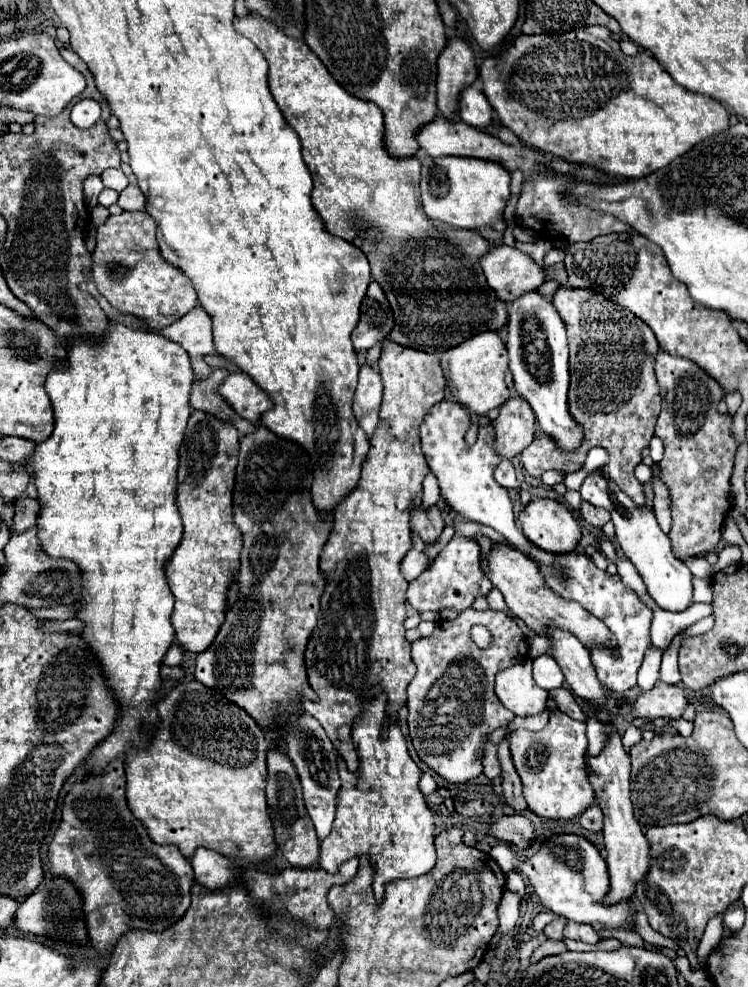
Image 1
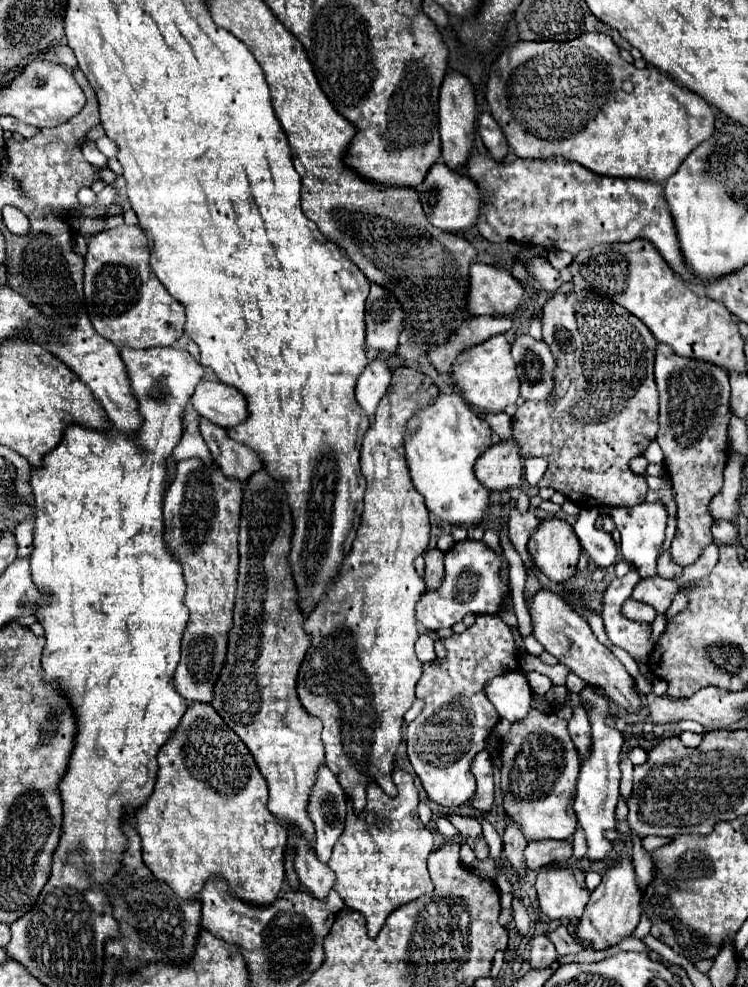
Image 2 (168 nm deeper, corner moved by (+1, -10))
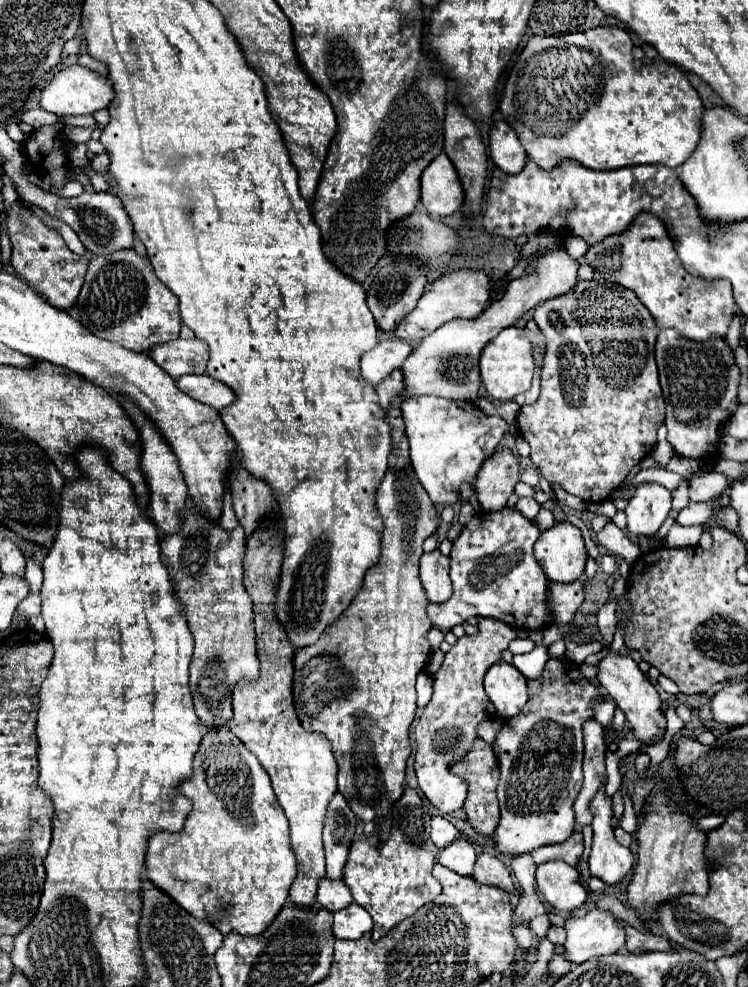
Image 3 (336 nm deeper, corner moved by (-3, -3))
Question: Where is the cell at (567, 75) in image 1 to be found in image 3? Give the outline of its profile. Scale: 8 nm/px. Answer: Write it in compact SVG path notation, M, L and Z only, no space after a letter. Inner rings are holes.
M603 26L603 28L593 28L587 32L575 32L575 34L564 34L561 36L533 36L529 38L527 46L519 54L517 62L511 68L511 74L505 82L505 94L499 104L499 112L507 124L513 126L517 132L521 144L525 146L529 158L539 164L543 170L551 170L563 160L575 160L581 166L589 170L617 170L625 166L637 166L637 164L663 164L669 168L679 168L695 150L699 138L701 138L701 116L703 116L703 102L697 94L697 90L689 84L687 76L679 66L665 62L665 60L655 60L651 64L643 64L641 68L633 66L633 54L631 54L633 42L629 34L623 28L617 26Z

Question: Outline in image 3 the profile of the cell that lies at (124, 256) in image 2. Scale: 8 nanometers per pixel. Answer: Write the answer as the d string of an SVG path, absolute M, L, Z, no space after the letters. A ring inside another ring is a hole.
M135 250L95 256L89 262L77 310L81 324L89 328L89 332L133 352L149 352L159 344L179 338L181 318L177 298L165 288L165 284L161 284L161 280L157 280L149 258L137 256Z

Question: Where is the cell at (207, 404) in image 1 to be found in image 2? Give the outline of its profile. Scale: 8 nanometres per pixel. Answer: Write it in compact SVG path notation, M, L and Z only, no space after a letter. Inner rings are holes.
M201 417L199 431L213 455L213 461L217 461L225 475L245 483L249 475L263 467L261 457L251 447L245 447L243 443L231 439L225 427L217 427L215 423L209 423L209 419Z

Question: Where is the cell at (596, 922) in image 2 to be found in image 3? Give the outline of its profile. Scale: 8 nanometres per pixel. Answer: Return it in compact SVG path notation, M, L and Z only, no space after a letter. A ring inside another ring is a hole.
M593 908L583 918L567 918L563 924L567 932L565 960L583 964L595 956L615 954L625 946L625 930L619 928L611 912Z

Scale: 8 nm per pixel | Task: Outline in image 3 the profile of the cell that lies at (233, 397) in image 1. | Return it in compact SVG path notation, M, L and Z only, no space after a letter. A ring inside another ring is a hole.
M207 374L201 376L181 376L177 380L177 388L181 392L185 392L187 396L191 396L193 400L199 400L215 410L221 410L225 406L229 406L235 398L233 390L229 386L225 386L219 380L213 380Z

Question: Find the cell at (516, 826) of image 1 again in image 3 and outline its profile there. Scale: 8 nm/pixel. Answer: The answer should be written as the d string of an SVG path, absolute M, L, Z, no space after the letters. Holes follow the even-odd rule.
M577 828L563 844L551 844L551 846L537 848L531 852L531 858L535 864L543 864L549 860L563 860L569 866L577 866L581 854L583 854L583 834Z

